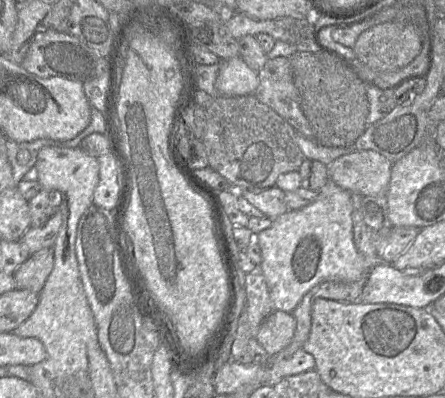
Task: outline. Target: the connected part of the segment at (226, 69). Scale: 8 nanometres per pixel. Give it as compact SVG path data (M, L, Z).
M240 56L220 61L215 82L218 96L253 95L258 85L258 72L252 70Z

